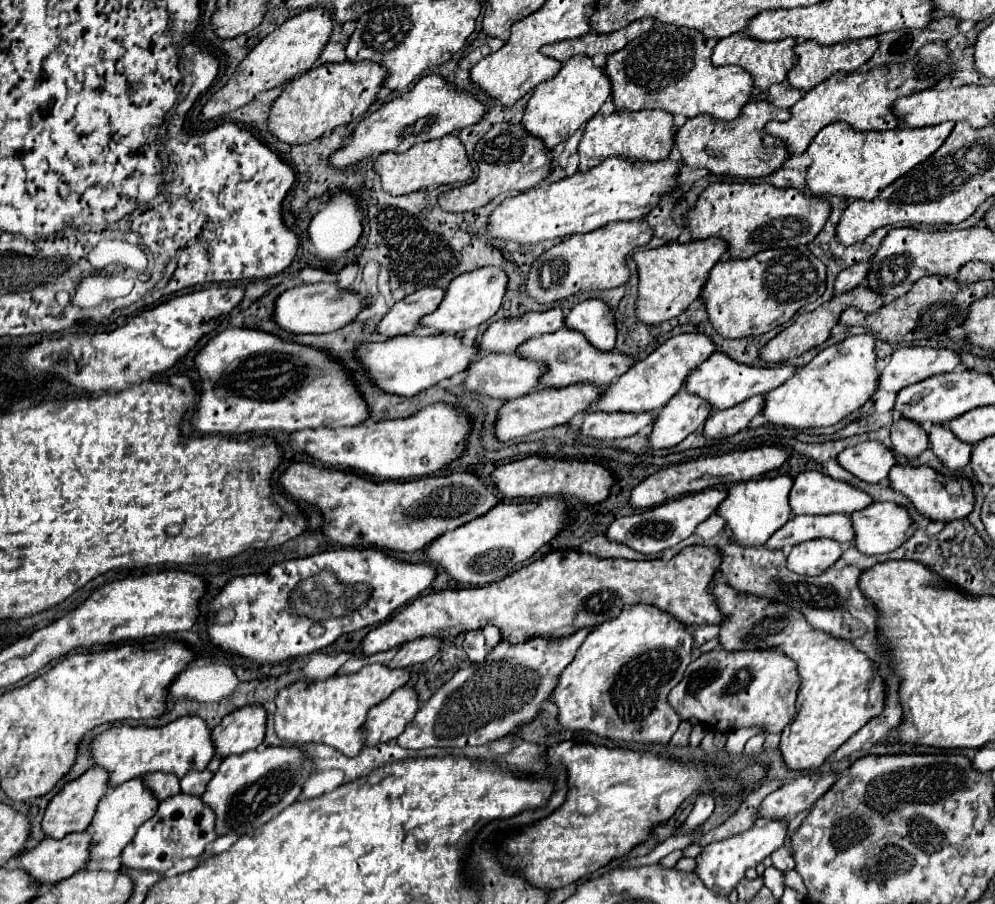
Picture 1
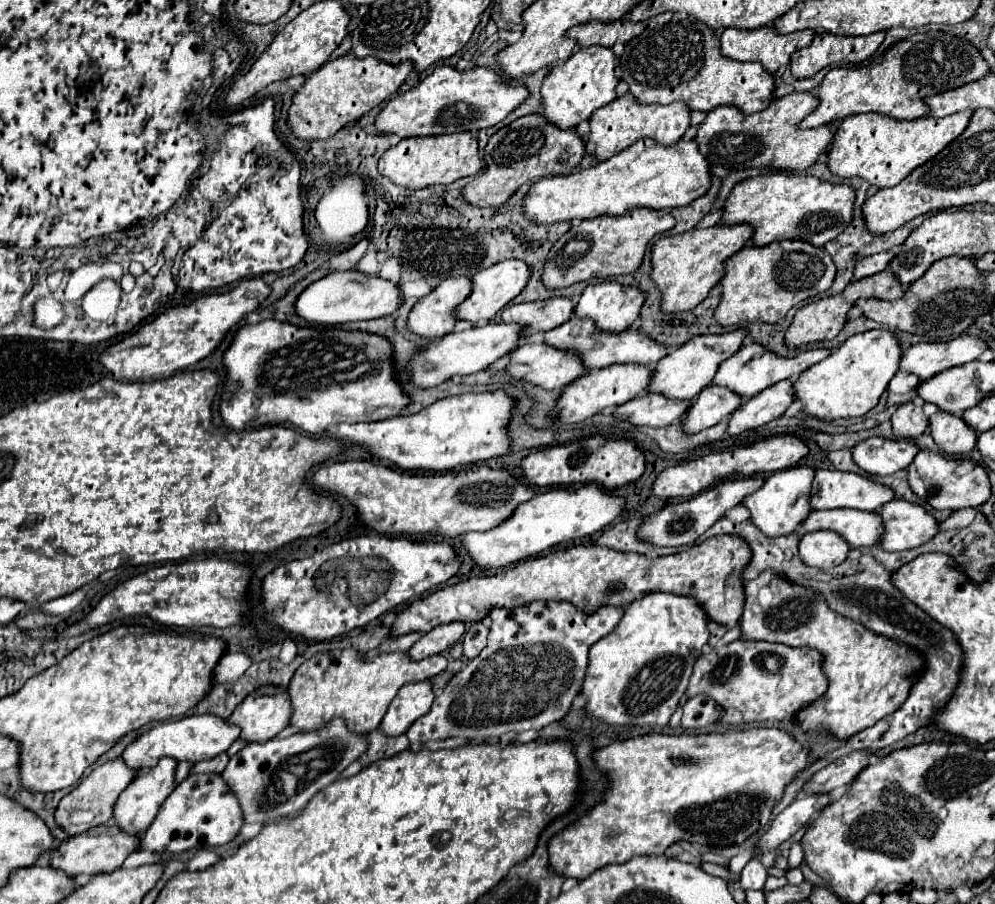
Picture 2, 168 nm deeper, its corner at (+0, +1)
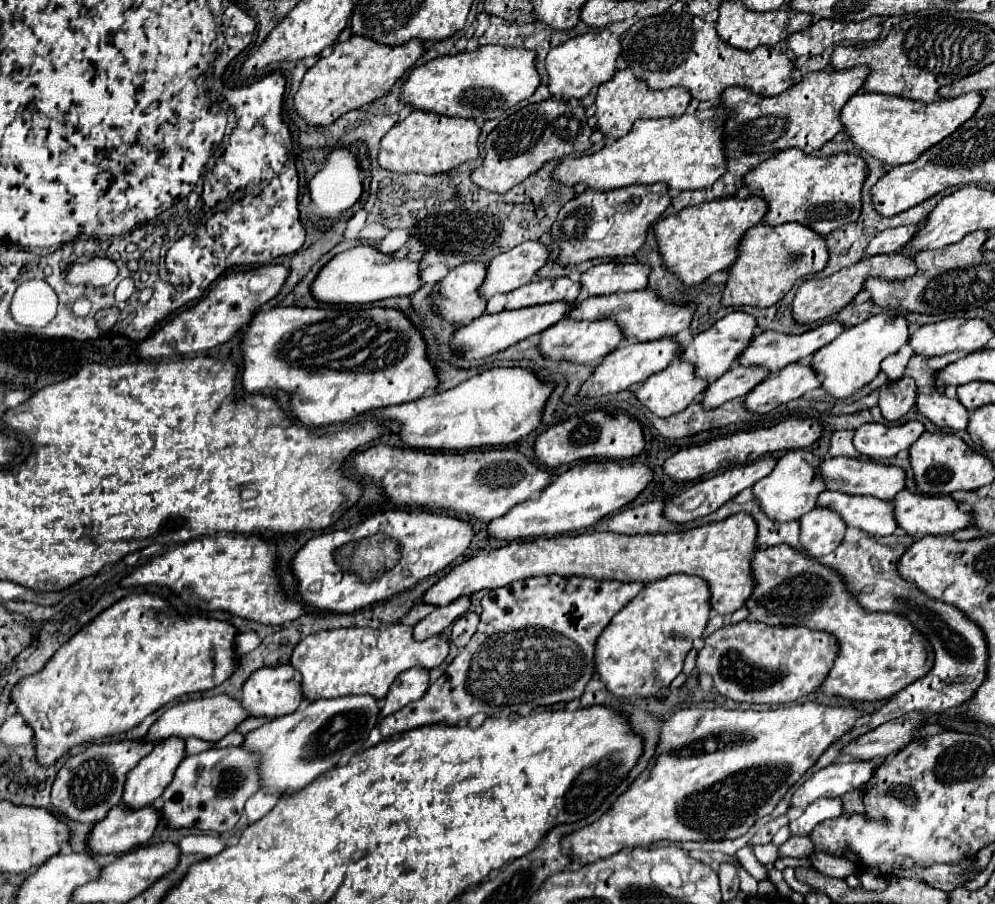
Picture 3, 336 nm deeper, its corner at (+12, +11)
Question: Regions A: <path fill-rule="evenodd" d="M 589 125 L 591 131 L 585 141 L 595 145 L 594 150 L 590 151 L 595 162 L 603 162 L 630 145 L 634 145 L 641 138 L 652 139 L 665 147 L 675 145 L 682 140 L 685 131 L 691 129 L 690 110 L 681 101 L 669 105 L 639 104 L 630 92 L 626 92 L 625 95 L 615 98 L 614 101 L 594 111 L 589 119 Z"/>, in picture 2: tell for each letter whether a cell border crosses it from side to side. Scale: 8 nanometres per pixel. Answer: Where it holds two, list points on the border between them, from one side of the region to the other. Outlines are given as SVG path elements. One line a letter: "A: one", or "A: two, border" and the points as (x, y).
A: one

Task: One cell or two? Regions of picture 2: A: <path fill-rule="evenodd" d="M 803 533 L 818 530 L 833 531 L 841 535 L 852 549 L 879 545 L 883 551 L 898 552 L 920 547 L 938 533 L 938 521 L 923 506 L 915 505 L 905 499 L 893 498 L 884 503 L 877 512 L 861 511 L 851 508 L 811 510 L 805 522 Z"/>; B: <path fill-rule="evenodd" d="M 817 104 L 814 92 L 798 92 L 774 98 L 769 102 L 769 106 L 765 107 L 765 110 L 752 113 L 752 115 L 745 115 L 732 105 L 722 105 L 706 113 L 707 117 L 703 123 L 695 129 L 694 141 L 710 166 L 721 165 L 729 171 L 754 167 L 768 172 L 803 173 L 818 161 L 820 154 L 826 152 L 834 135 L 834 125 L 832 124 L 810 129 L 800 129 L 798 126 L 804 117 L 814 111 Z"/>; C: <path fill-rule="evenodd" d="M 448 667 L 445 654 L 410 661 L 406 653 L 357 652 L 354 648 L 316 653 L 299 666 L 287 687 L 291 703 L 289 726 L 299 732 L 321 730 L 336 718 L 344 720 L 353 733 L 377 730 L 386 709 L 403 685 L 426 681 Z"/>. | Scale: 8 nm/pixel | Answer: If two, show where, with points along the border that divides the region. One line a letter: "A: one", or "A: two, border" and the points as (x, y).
A: two, border (875, 512), (880, 517), (882, 523), (876, 544)
B: one
C: one

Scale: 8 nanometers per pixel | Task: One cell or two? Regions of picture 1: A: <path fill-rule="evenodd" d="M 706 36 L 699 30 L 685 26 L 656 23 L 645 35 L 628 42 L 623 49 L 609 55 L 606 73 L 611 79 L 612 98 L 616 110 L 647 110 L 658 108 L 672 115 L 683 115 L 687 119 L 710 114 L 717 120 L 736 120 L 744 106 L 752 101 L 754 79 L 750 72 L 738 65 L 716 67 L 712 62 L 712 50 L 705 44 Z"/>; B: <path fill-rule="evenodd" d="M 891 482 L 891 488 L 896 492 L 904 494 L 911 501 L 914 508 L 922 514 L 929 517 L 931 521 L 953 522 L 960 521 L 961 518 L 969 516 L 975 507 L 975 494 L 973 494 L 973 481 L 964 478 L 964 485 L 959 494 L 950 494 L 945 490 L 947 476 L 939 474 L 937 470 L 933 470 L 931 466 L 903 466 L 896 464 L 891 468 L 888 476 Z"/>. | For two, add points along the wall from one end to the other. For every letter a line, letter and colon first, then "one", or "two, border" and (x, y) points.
A: one
B: one

